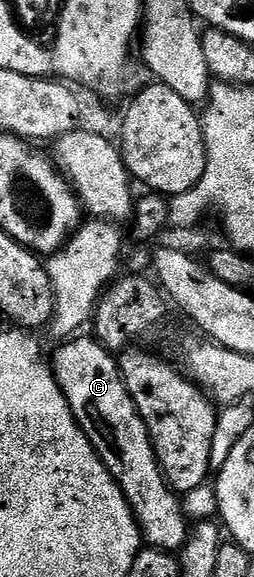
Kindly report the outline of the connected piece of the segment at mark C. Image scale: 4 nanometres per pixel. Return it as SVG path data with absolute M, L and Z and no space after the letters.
M87 335L76 336L74 339L67 339L62 342L63 345L55 353L55 361L53 357L53 368L55 370L55 378L57 383L61 387L61 391L65 395L65 399L69 403L69 407L73 411L73 415L77 419L77 423L81 427L81 431L85 431L85 435L89 439L89 443L93 443L93 447L97 451L97 455L105 463L105 467L113 474L115 481L121 487L121 491L125 495L125 499L129 503L129 507L135 513L135 520L139 522L141 526L141 532L145 538L146 544L148 546L157 549L166 549L168 551L178 551L183 548L183 544L187 542L189 536L189 518L183 510L183 502L181 500L180 494L176 493L170 485L167 484L167 480L163 477L163 472L159 470L159 461L155 457L155 449L151 445L151 436L149 431L145 427L145 423L141 419L141 415L137 411L137 407L133 403L133 399L129 395L129 391L125 387L123 382L123 373L119 370L119 362L117 360L116 354L112 353L111 350L106 349L102 343L95 340L94 336Z

